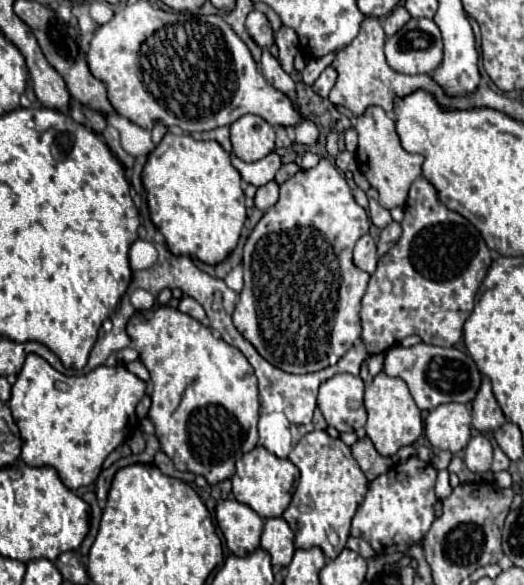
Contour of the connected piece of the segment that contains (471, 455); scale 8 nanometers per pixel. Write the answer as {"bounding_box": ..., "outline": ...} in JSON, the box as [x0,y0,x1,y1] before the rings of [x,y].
{"bounding_box":[463,436,493,472],"outline":[[[475,436],[469,440],[469,444],[465,446],[465,454],[463,454],[463,462],[471,472],[487,472],[491,468],[491,460],[493,460],[493,448],[491,442],[485,436]]]}

